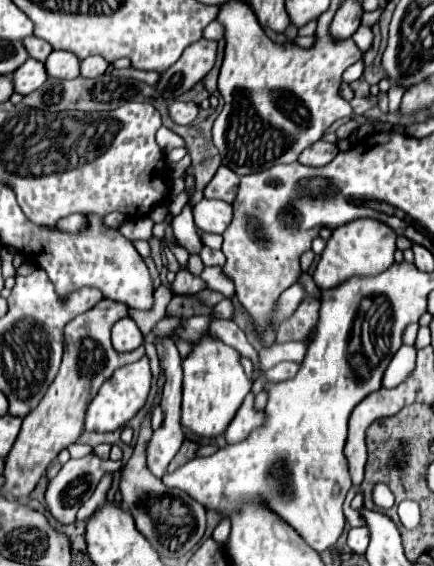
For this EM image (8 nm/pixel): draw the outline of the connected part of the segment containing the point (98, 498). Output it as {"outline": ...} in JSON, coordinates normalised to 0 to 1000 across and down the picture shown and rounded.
{"outline":[[[249,836],[244,843],[235,843],[235,850],[226,853],[221,867],[212,871],[212,878],[184,896],[175,917],[203,917],[226,896],[235,896],[235,892],[244,889],[244,875],[249,875],[249,867],[253,867],[253,860],[258,860],[258,843],[263,843],[263,836]]]}

